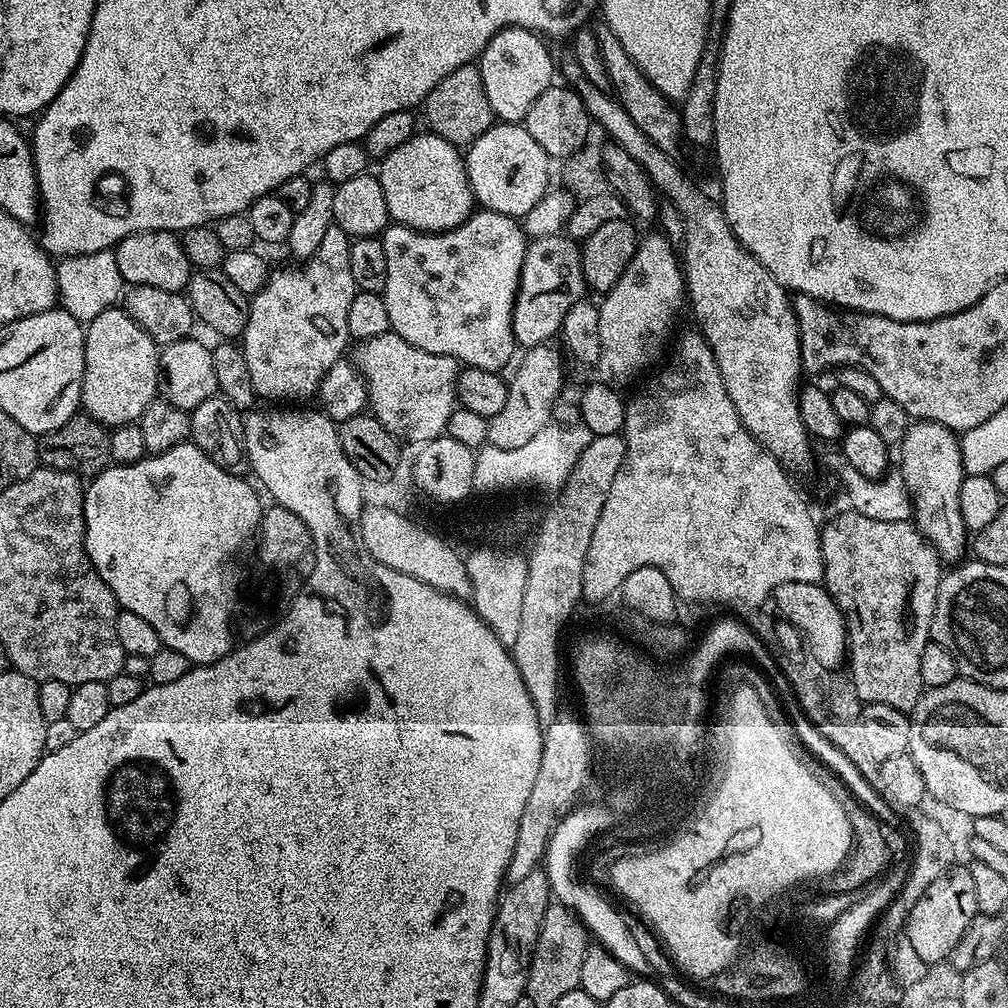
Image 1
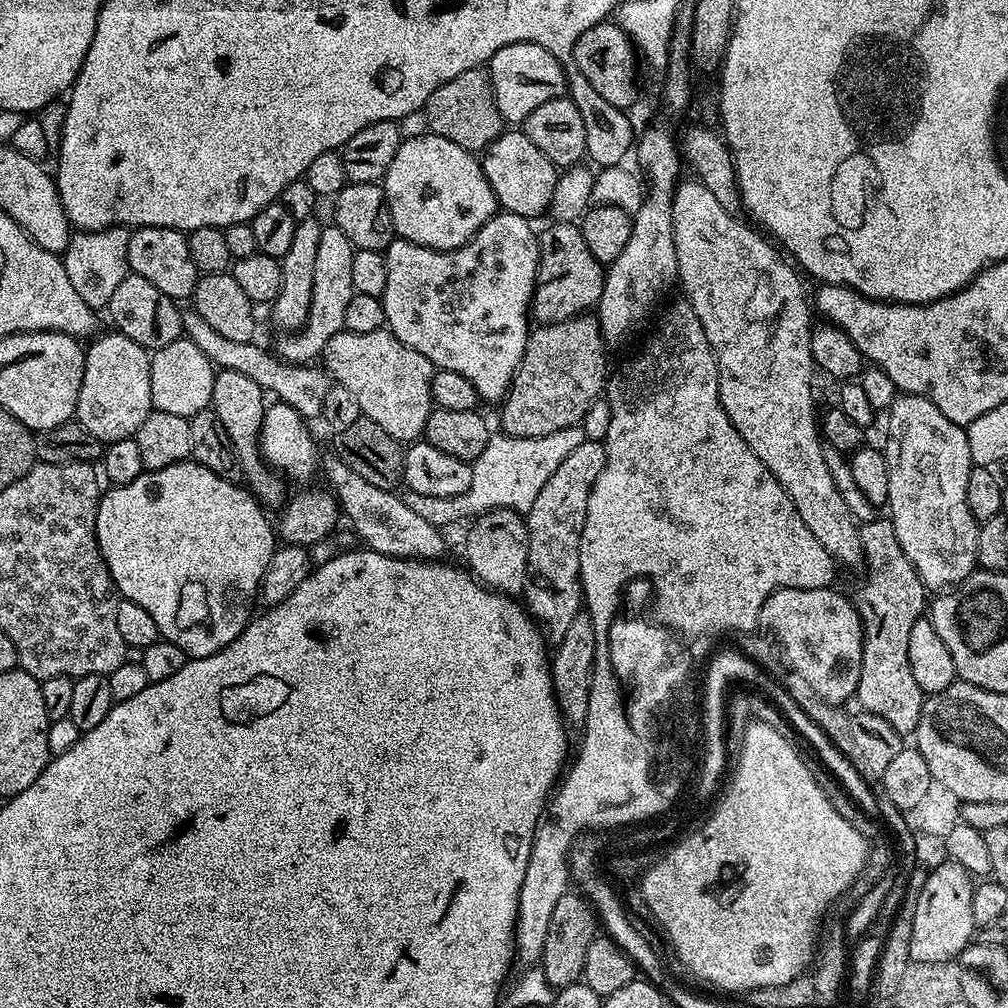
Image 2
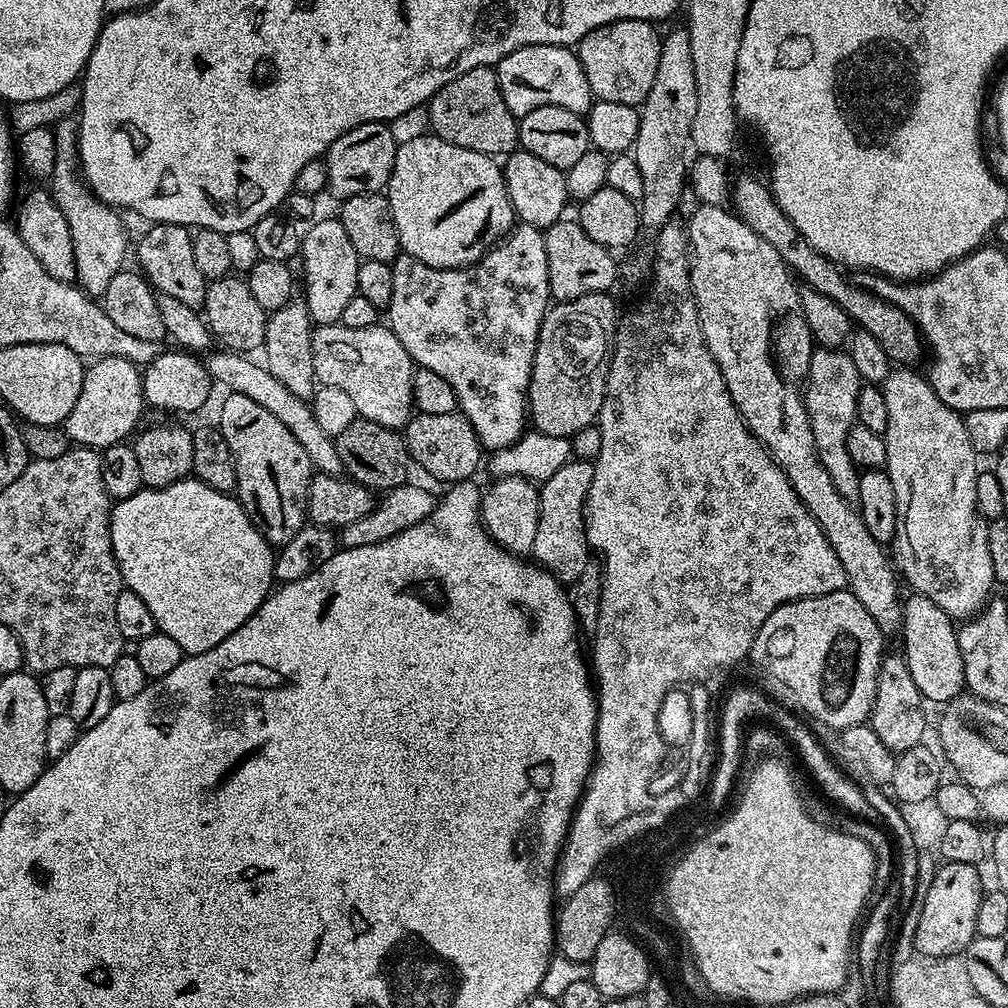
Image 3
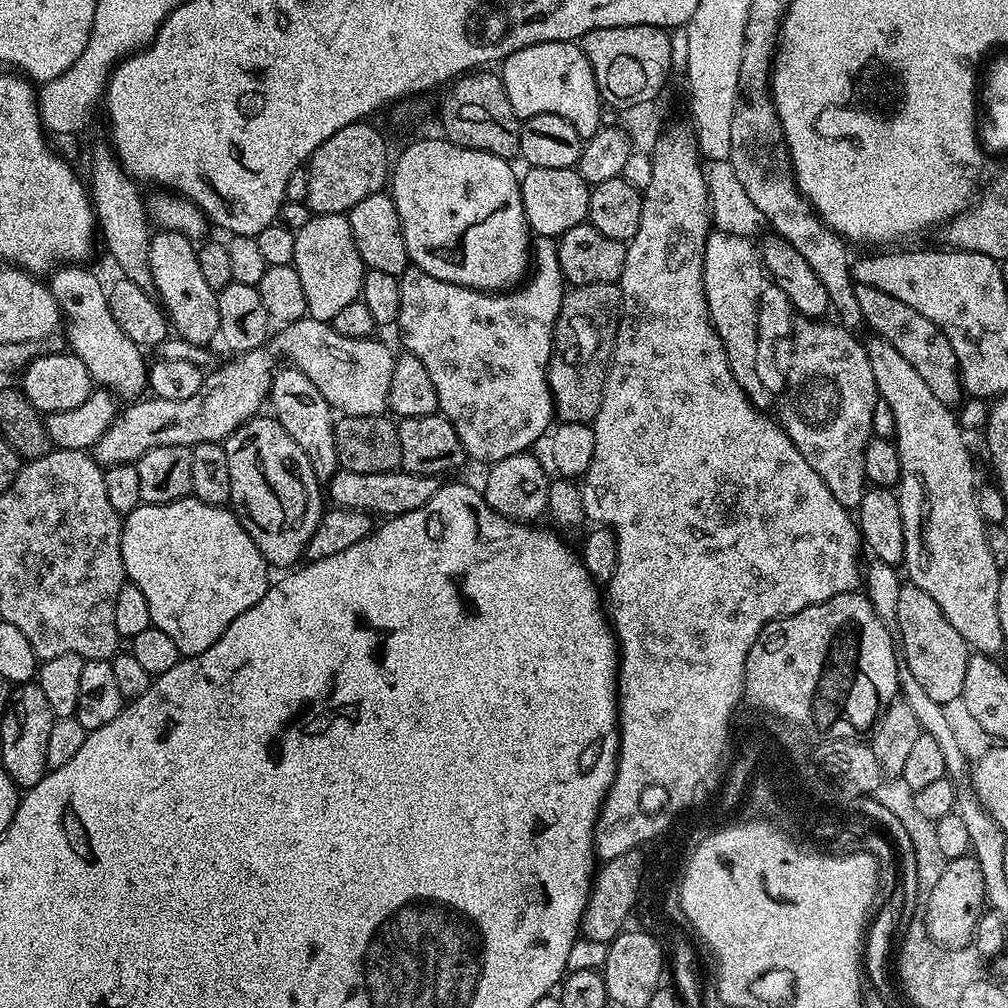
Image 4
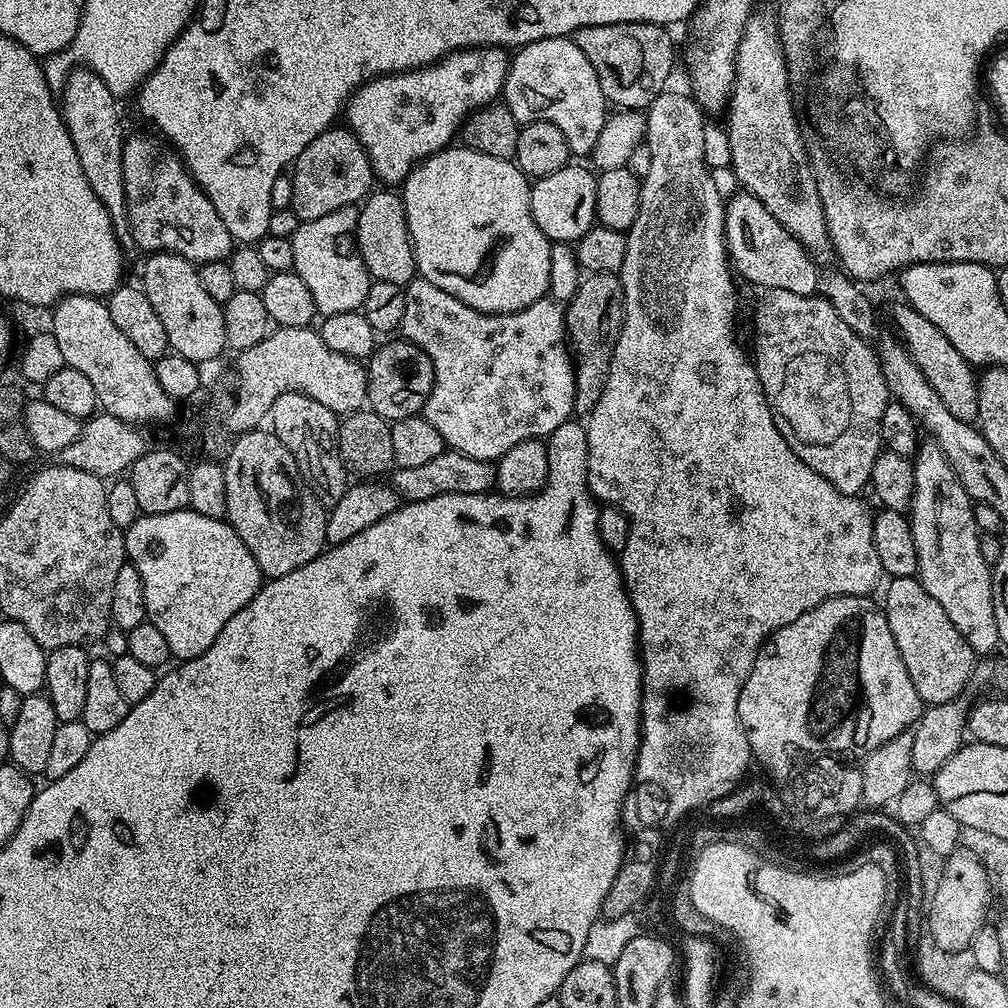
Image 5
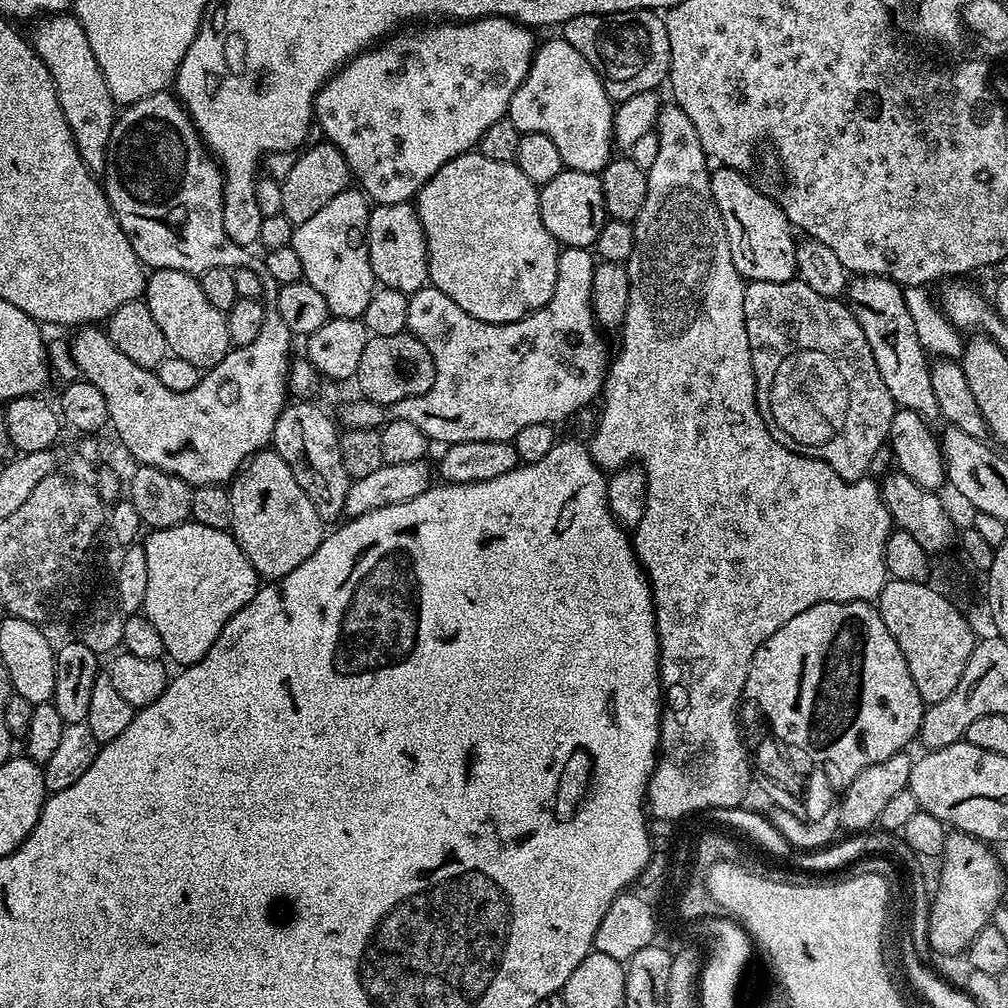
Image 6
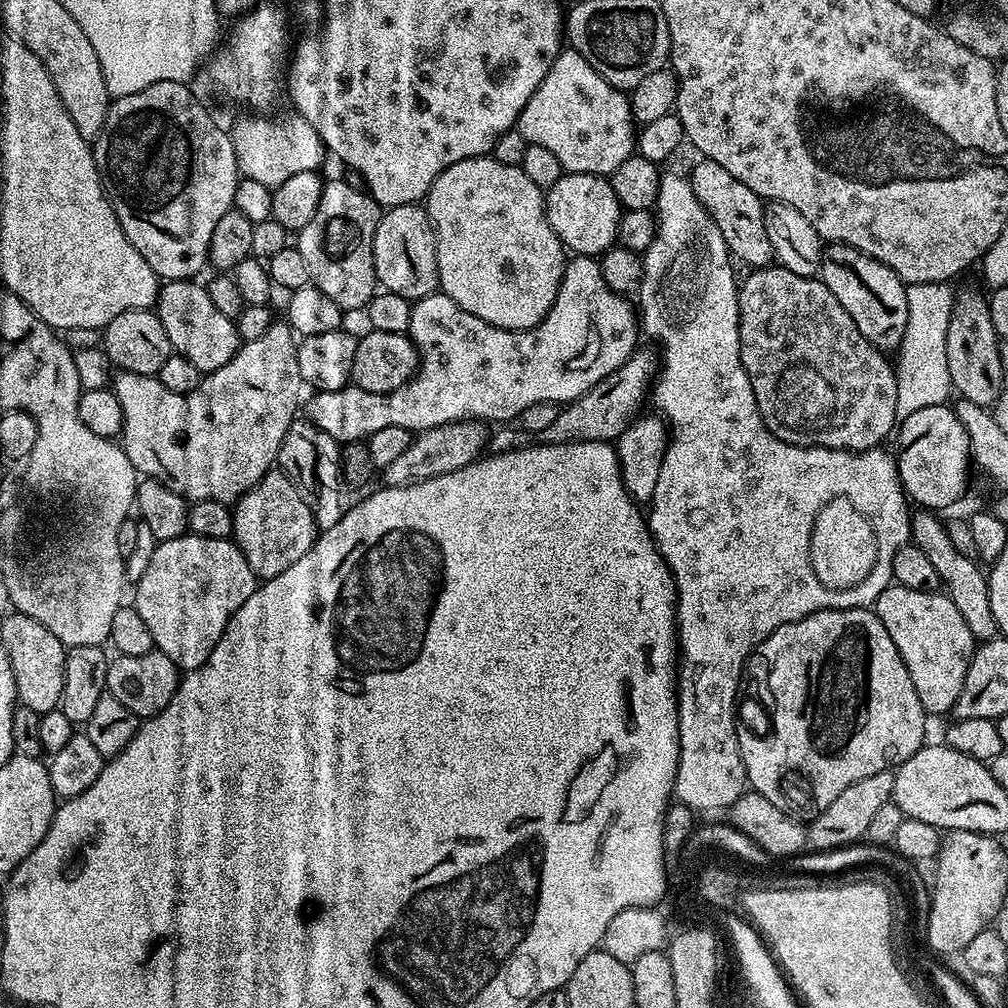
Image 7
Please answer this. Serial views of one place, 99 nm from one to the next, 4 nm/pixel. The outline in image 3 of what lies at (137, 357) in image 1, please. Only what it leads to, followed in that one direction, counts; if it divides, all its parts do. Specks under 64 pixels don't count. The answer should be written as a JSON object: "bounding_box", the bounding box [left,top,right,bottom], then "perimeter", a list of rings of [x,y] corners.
{"bounding_box":[62,356,146,450],"perimeter":[[[102,356],[85,367],[82,394],[78,394],[78,402],[74,402],[74,410],[62,427],[73,445],[103,450],[127,441],[137,431],[136,423],[143,412],[146,405],[141,369],[121,356]]]}

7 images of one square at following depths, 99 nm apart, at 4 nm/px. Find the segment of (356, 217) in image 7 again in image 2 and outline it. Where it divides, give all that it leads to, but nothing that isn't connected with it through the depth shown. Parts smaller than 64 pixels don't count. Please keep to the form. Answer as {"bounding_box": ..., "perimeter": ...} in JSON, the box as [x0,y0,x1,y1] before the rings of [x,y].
{"bounding_box":[283,226,354,362],"perimeter":[[[335,226],[321,227],[320,237],[318,238],[317,257],[314,258],[314,286],[312,287],[312,301],[308,307],[308,320],[304,323],[304,327],[295,333],[292,348],[285,350],[283,357],[290,362],[312,362],[312,360],[321,355],[326,346],[326,342],[330,342],[330,338],[334,338],[334,334],[345,331],[344,319],[346,318],[346,306],[350,303],[352,297],[352,271],[354,258],[352,257],[354,249],[350,238],[346,238],[346,234],[342,234],[342,230]]]}

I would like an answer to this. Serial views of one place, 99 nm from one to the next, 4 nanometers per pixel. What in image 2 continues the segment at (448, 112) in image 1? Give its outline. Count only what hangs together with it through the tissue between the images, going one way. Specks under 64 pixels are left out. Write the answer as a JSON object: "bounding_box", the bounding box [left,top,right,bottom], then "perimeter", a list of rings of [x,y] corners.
{"bounding_box":[422,67,506,154],"perimeter":[[[483,67],[466,70],[458,78],[450,78],[450,82],[438,86],[424,103],[422,112],[428,115],[427,131],[431,135],[450,138],[450,142],[473,154],[483,153],[506,128],[494,98],[492,77]]]}

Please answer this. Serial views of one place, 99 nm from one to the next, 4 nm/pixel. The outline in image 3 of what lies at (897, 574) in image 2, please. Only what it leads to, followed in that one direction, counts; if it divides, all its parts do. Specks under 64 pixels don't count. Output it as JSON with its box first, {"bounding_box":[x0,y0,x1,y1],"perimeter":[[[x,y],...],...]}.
{"bounding_box":[870,655,928,754],"perimeter":[[[885,655],[880,662],[880,677],[876,687],[876,697],[870,717],[870,727],[882,738],[885,746],[894,754],[910,750],[925,739],[924,731],[928,728],[928,716],[924,713],[926,701],[924,695],[914,686],[914,678],[910,678],[908,663],[903,655]]]}

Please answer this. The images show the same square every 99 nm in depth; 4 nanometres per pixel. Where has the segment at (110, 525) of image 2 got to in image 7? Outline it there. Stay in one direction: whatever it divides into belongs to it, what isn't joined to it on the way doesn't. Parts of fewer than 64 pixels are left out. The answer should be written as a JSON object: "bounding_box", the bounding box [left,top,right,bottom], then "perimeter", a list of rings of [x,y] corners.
{"bounding_box":[134,534,258,672],"perimeter":[[[185,534],[157,543],[154,555],[150,558],[150,566],[146,566],[142,578],[135,581],[134,606],[150,630],[155,651],[166,654],[166,658],[170,658],[177,669],[193,672],[202,666],[202,662],[206,662],[206,658],[210,658],[210,650],[218,646],[218,638],[222,638],[230,618],[234,618],[238,606],[242,606],[242,602],[254,594],[256,587],[258,581],[250,570],[250,562],[246,562],[242,550],[231,539],[219,540]]]}

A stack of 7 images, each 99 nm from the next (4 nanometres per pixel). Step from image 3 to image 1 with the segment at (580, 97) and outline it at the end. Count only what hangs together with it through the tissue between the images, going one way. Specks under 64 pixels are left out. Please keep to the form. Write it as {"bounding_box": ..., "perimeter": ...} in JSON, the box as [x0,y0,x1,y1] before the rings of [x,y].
{"bounding_box":[478,28,557,122],"perimeter":[[[504,28],[498,34],[490,38],[490,42],[484,48],[483,54],[478,58],[478,67],[482,74],[482,86],[486,86],[486,98],[490,98],[492,115],[500,122],[523,121],[528,107],[542,94],[542,90],[553,87],[552,75],[557,75],[557,65],[554,63],[554,56],[548,53],[548,48],[537,33],[531,32],[528,28]]]}

